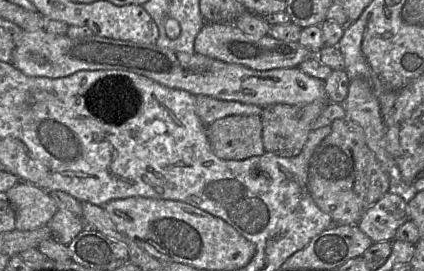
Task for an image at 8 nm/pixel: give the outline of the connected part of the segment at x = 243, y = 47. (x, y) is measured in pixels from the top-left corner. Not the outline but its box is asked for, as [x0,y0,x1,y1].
[194,23,317,70]

